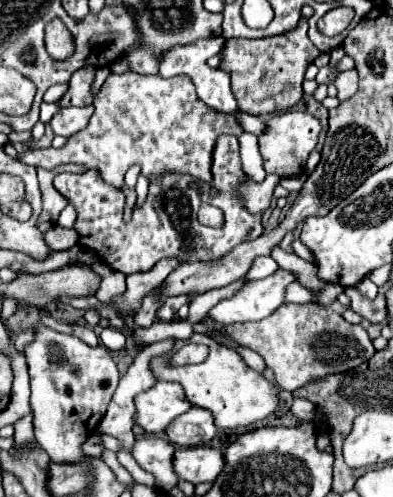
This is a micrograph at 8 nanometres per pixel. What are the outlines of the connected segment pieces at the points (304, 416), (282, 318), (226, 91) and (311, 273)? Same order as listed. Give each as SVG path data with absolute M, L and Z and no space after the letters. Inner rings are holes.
M295 397L291 411L299 417L299 421L313 421L313 417L315 417L315 405L301 397Z
M317 303L281 305L273 315L257 323L237 323L233 327L221 327L211 319L205 319L205 323L215 325L243 347L257 351L265 365L275 373L277 385L287 391L297 391L307 383L321 381L335 373L345 373L369 361L375 353L375 347L361 325L351 325L333 309Z
M213 37L213 39L203 39L203 41L197 41L193 45L183 45L183 47L175 47L171 51L167 51L163 55L163 61L161 61L161 77L175 77L175 75L189 75L191 81L195 83L197 87L197 95L203 103L207 103L211 109L215 111L221 111L221 113L227 113L227 115L235 115L239 111L237 107L237 99L231 91L231 77L227 71L221 71L221 69L211 69L207 65L207 59L217 55L221 45L223 45L223 37Z
M275 247L275 251L271 252L271 257L287 271L293 271L299 277L299 283L305 285L309 291L313 291L315 295L327 285L327 281L317 277L317 267L313 267L313 263L306 261L297 255L285 253L281 247Z

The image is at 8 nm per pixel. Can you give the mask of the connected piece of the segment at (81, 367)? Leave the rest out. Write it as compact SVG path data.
M41 321L33 327L35 339L25 345L31 377L31 407L37 443L55 463L75 463L83 459L81 445L87 441L99 419L107 411L119 383L119 371L105 345L89 347L75 335L59 333Z

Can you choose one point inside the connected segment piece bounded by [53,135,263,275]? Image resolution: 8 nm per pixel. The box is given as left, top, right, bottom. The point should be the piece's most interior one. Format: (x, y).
(166, 226)

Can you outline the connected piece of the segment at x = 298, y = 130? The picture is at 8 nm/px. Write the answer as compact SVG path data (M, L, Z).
M287 111L287 113L281 113L281 115L269 119L267 121L267 131L259 139L259 149L261 149L263 161L265 161L265 171L275 173L279 177L289 177L289 175L303 173L307 157L317 145L319 129L321 129L319 121L313 115L305 113L305 111Z

